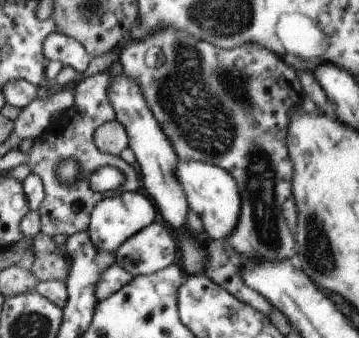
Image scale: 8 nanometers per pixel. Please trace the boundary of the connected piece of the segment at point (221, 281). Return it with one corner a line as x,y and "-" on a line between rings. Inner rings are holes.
160,27
140,41
130,39
130,35
126,35
116,45
116,57
118,57
118,69
130,79
134,79
136,83
140,83
142,93
148,101
148,107
154,113
164,135
172,143
172,149
178,161
192,159
208,165
218,165
226,173
230,173
232,179
236,181
236,187
240,193
238,195
240,217
238,217
236,229
228,237
220,241
210,241
204,247
206,265
202,275
214,281
216,285
220,285
222,289
226,289
238,301
266,315
272,303
242,283
240,263
244,259
258,259
258,257
284,259
294,255
292,233
288,233
286,219
282,215
282,205
284,201
290,199
290,173
292,173
292,167
290,167
292,163
290,159
286,159
288,157
288,149
286,149
288,111
296,107
300,101
300,87
294,71
284,65
288,61
282,61
262,45
244,43
236,49
226,51
176,27
166,27
166,29

